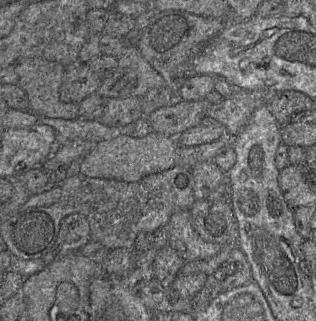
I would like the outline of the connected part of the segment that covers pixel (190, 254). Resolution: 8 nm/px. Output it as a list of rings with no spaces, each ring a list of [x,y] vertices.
[[[190,211],[174,213],[168,222],[169,245],[186,262],[209,259],[215,256],[223,246],[203,240],[192,225]]]

